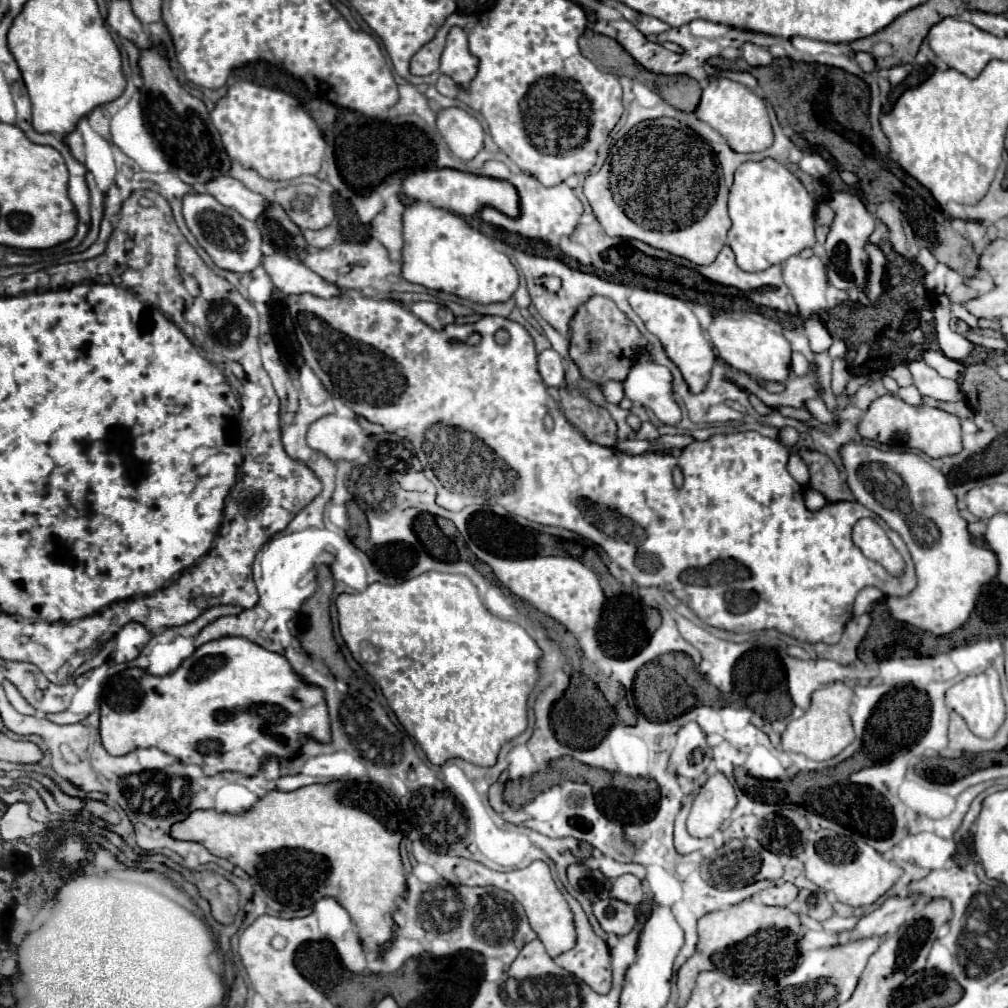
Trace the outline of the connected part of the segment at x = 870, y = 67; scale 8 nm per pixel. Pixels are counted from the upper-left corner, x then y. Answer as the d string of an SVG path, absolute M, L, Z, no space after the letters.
M856 53L856 61L858 61L862 71L866 71L866 73L874 73L876 71L876 65L874 65L874 59L872 59L870 53Z

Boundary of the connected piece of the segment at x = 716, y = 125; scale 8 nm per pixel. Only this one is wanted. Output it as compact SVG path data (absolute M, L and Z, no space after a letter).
M726 77L712 79L708 83L708 87L702 91L702 101L696 109L696 117L708 123L712 129L716 129L728 141L728 145L738 153L764 151L774 141L774 133L772 133L764 99L756 95L752 89L748 89L746 85L726 79Z

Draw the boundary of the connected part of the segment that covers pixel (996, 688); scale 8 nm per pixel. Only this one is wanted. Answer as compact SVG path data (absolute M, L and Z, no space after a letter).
M990 667L978 675L970 675L964 681L950 687L946 691L946 705L966 719L966 723L974 735L992 739L996 735L996 731L1002 727L1004 717L1006 717L1004 715L1004 699L1002 699L1002 691L1000 691L1000 677L998 677L996 669Z

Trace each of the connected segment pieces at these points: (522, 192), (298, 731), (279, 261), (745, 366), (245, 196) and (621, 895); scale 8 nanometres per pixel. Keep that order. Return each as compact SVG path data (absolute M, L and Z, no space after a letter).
M488 161L484 165L484 175L492 177L492 179L502 179L502 181L512 183L516 187L516 191L518 191L518 197L520 197L520 217L512 219L508 215L500 213L494 207L484 207L480 211L480 215L482 215L482 219L486 223L504 227L504 229L508 229L512 233L520 233L524 237L542 239L546 243L558 243L562 235L572 235L572 231L578 225L578 219L580 219L584 207L582 207L582 201L574 195L574 191L566 183L560 183L556 187L544 187L532 175L528 175L528 173L516 173L514 175L504 163L498 163L498 161Z
M222 637L198 647L190 659L166 677L154 677L142 669L124 669L114 675L102 697L100 733L102 745L110 755L126 755L138 747L156 747L182 763L202 767L206 775L238 771L246 777L256 775L266 759L296 757L306 737L318 743L330 743L332 739L324 689L306 683L284 655L242 637Z
M268 255L262 261L262 267L270 275L276 289L280 289L286 295L302 295L310 293L322 299L336 297L344 293L338 285L328 283L320 275L316 275L312 269L308 269L304 263L290 259L286 255Z
M758 313L736 314L736 316L738 317L730 319L718 315L708 327L708 337L718 351L718 357L724 359L734 369L746 371L756 379L786 383L790 379L790 355L792 355L790 343L780 333L774 333L766 325L759 323Z
M228 175L206 183L202 189L212 197L216 197L222 205L236 209L240 215L244 215L250 221L256 221L270 203L270 199L266 199L256 191L250 191L238 179L232 179Z
M622 875L612 883L612 893L614 899L638 905L644 901L644 891L642 891L642 881L634 875Z

